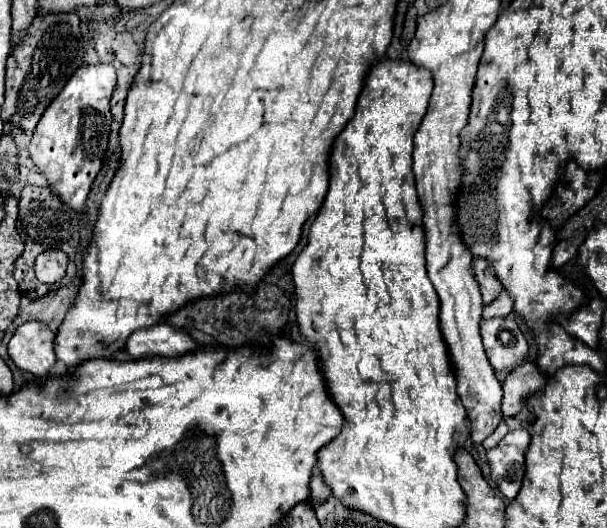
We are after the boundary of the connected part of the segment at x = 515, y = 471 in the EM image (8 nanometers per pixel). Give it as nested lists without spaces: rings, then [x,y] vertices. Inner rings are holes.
[[[515,429],[509,431],[493,449],[487,451],[491,479],[509,501],[513,501],[521,489],[527,447],[529,447],[527,429]]]

